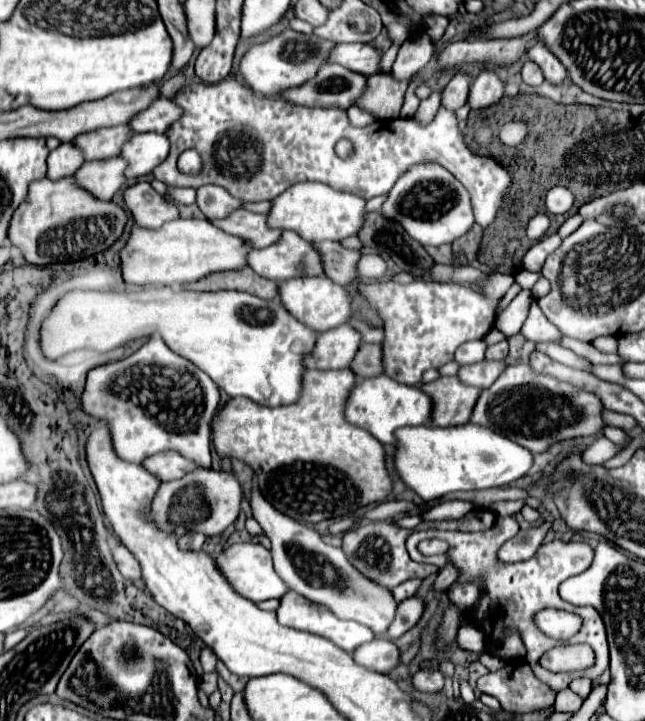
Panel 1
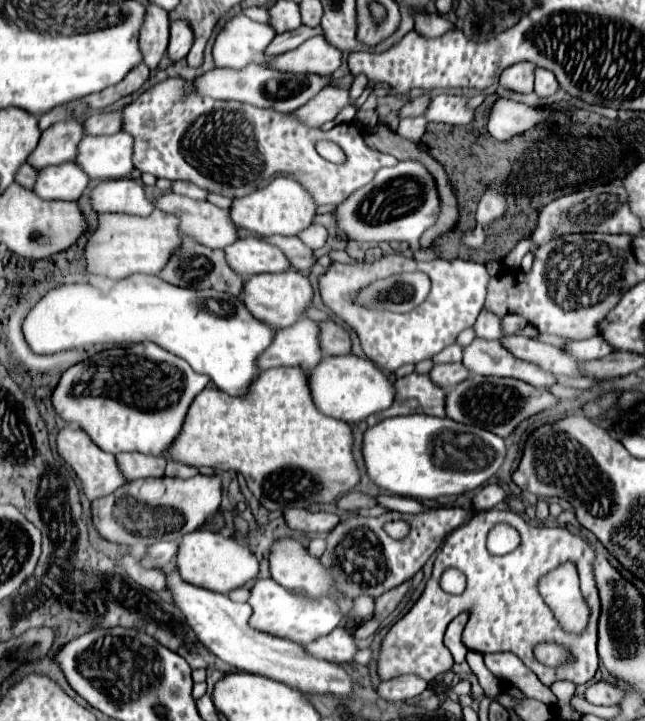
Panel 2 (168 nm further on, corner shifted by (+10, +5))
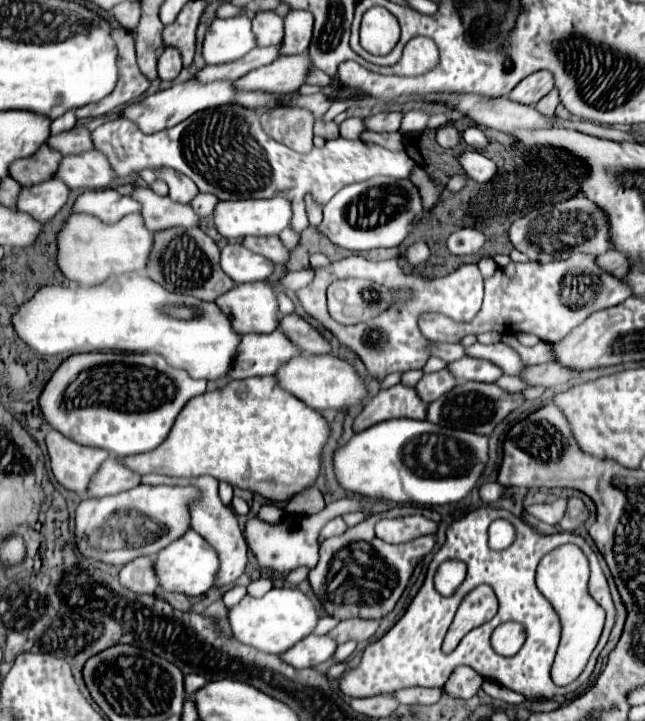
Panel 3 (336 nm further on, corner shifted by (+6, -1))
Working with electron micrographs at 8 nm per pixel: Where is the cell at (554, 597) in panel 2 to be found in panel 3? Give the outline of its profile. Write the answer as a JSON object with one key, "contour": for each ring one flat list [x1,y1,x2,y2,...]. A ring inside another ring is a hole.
{"contour":[[561,545,547,553,537,567,537,587,559,613,562,625,559,651,551,671,557,685,567,685,581,675,603,629,603,609,587,593,587,560,577,545]]}

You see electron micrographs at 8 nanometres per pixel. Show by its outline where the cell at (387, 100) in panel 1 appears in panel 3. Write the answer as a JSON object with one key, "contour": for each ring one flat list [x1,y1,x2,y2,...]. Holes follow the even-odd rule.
{"contour":[[275,109,261,113,261,127,269,137,297,153,313,149,313,113,307,109]]}

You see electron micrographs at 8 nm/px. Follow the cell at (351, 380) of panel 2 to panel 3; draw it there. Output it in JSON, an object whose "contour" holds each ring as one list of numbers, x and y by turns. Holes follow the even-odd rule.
{"contour":[[327,353,327,355,295,355,281,371,277,371,275,379,281,383,281,389,293,393,299,397,305,405,317,411,335,409,335,411,347,411,355,405,363,405,365,401,365,385,355,373,353,365,347,361]]}

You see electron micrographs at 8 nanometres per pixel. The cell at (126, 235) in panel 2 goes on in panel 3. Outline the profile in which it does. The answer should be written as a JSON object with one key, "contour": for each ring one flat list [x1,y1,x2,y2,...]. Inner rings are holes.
{"contour":[[71,213,65,219,65,223,63,223,63,227,57,235,57,267,61,269,61,273,69,281,75,281,79,285,99,285,111,275,123,275,123,273,131,273,131,271,137,271,137,273,145,271,147,255,149,255,151,247,153,247,153,233,145,229,143,219,137,213,123,217,113,225,105,225,99,219,95,219,91,215,85,215,85,213]]}

